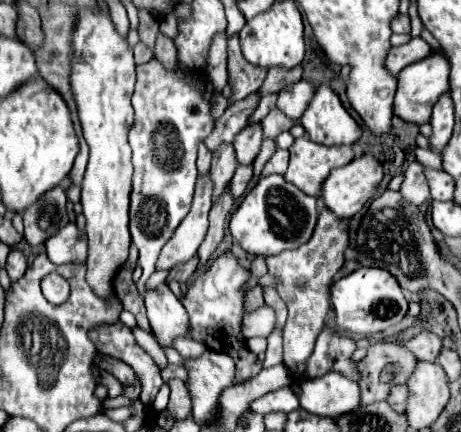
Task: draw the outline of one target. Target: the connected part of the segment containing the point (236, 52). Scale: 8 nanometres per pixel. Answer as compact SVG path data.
M232 35L228 39L228 85L232 89L230 101L240 101L250 93L258 91L262 81L266 79L266 73L268 67L258 67L244 59L238 35Z

